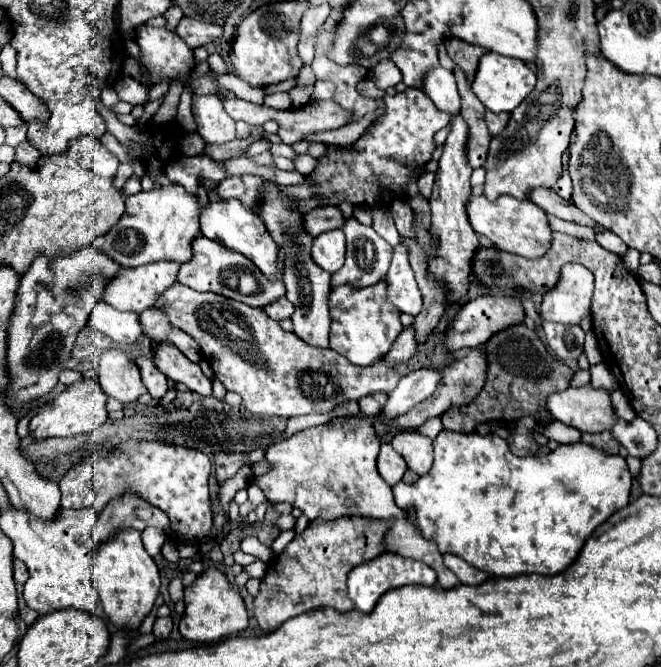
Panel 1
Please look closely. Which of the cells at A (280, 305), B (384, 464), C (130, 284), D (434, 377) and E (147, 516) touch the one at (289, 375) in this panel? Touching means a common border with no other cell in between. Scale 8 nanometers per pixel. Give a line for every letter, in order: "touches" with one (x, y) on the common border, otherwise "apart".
A: touches (269, 316)
B: apart
C: touches (163, 291)
D: touches (397, 383)
E: apart

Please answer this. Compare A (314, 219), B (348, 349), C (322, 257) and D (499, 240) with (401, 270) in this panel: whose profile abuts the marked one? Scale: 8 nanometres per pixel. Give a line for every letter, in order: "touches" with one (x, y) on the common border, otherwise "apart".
A: apart
B: touches (387, 298)
C: apart
D: apart

